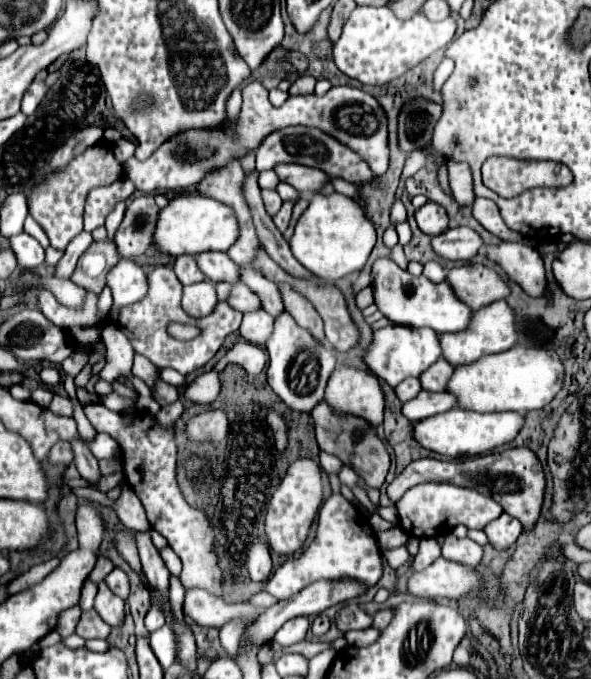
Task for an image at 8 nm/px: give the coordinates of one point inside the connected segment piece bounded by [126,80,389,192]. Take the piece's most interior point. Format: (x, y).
(353, 117)

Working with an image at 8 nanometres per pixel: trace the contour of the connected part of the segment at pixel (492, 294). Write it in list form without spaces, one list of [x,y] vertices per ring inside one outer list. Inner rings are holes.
[[[465,264],[451,268],[449,284],[473,312],[497,300],[505,300],[511,294],[509,284],[493,268],[487,268],[483,264]]]

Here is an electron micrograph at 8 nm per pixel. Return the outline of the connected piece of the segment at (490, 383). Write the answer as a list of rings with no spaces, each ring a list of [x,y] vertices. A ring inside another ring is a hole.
[[[513,346],[509,352],[485,356],[467,366],[457,366],[453,378],[449,380],[447,392],[457,396],[459,408],[469,408],[477,412],[515,410],[519,414],[527,414],[549,404],[563,388],[563,382],[565,368],[555,350]]]

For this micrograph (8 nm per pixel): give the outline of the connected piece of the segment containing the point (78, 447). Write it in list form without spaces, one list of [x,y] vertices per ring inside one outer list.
[[[75,438],[69,442],[71,448],[73,448],[73,464],[77,466],[79,474],[89,480],[89,482],[97,482],[101,476],[99,476],[99,466],[97,466],[97,458],[91,454],[91,450],[87,448],[85,442],[81,442],[81,438]]]

